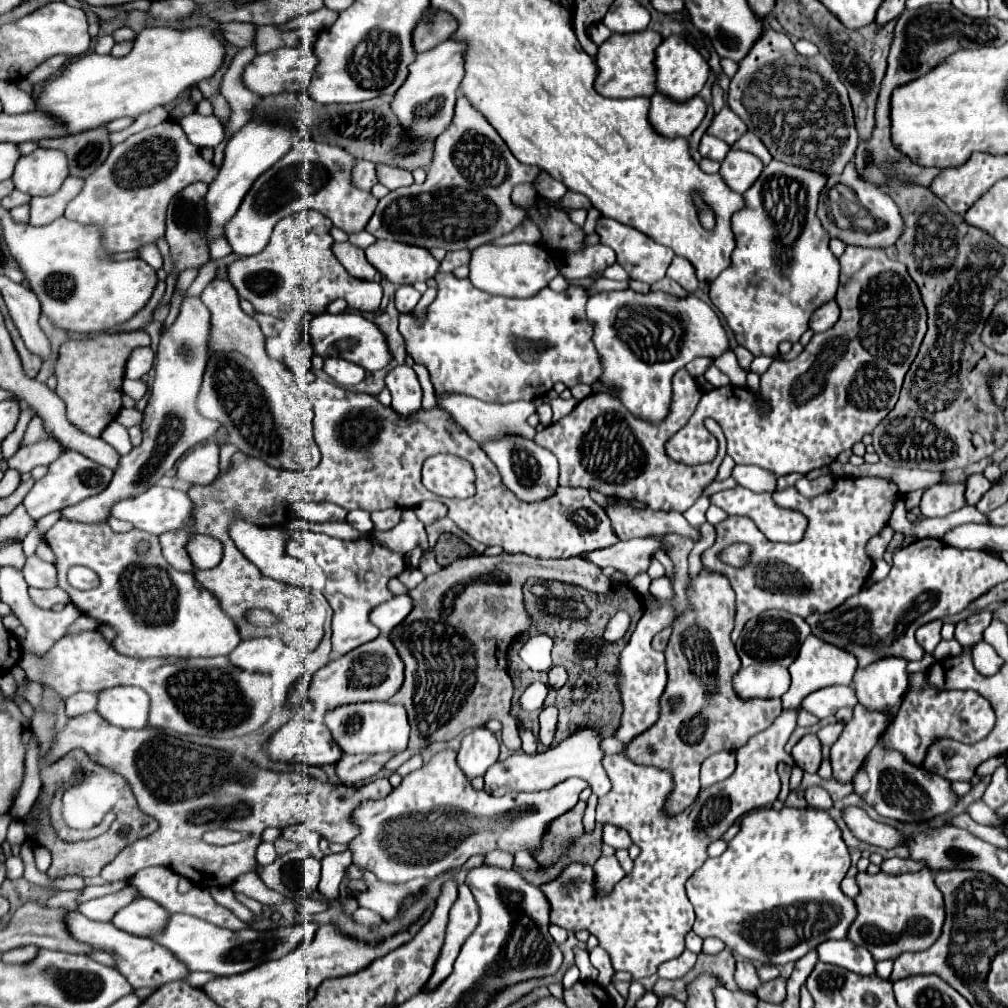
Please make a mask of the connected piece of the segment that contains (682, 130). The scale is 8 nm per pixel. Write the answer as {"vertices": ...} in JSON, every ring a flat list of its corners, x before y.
{"vertices":[[657,92,651,98,649,122,659,134,667,138,689,138,705,118,705,110,707,106,699,96,679,104,669,96,661,96,661,92]]}

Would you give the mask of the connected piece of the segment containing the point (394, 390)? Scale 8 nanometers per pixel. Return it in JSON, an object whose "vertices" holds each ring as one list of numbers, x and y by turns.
{"vertices":[[405,364,397,366,387,374,385,382,393,396,391,408,395,412,399,412,401,416,411,416,421,410,423,390,421,390,421,384,419,384,413,368,407,368]]}

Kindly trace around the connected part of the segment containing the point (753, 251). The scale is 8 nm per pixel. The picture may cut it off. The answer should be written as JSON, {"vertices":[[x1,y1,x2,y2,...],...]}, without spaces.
{"vertices":[[771,160,755,184,743,194,747,196,747,208,743,212,735,212,731,218,737,240,731,270,727,268,727,272,721,272,713,280,709,298,725,316,729,328,735,332,737,342,753,356,777,354,777,348,783,340,797,342,809,328,811,314,829,302,839,288,839,260,829,250,829,234,817,218,819,194,827,184,827,178,827,174,815,170]]}

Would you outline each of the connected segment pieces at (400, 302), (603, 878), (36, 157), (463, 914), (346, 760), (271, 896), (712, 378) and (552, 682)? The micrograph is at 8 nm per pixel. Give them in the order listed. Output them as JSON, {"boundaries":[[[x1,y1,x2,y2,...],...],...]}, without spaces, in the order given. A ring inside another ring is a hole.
{"boundaries":[[[401,286,395,292,395,306,399,312,413,312,419,298,421,298,421,294,413,286]],[[601,856,593,868,595,868,595,886,601,894,611,892,613,886,625,876,625,870,621,868,615,856]],[[37,148,33,154,19,158,13,172,13,184,29,196,49,196,61,188,67,176,63,152]],[[461,884,458,887,458,897,449,912,449,924,447,924,447,938,441,950,441,956,435,964,435,972,427,986,439,984,439,980,447,978,453,970,453,962,459,954,459,948,463,946,465,938,475,930,479,922,479,908,471,890]],[[387,752,387,754,345,754,337,762,337,776,345,784,359,784,359,782,369,780,371,776,379,774,395,754,397,752]],[[247,872,247,874,239,876,239,878,231,884,231,888,233,888,233,892,243,892,243,894,255,898,255,900,261,902,261,904,277,904,277,902,281,902,281,900,285,898,285,896,281,896,279,892,267,888,267,886,263,884,263,880,259,878,259,874,255,874,255,872]],[[713,364,707,368,707,372,705,372,705,378,717,388,717,386,725,386,727,382,729,382,729,378,725,376,725,374,721,374]],[[555,666,555,668,551,668,547,686,553,688,553,690,559,690,559,688,565,686,565,682,567,682,567,670,565,670,563,666]]]}

